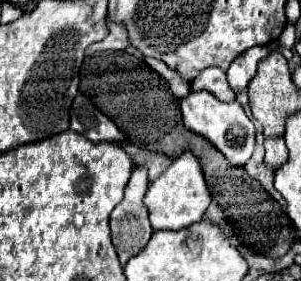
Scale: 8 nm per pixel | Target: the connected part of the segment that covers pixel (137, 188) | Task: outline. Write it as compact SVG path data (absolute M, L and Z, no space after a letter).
M135 167L125 187L123 201L111 213L113 245L117 249L121 265L125 265L133 255L137 255L147 245L153 233L147 219L147 209L143 205L147 185L147 169Z

